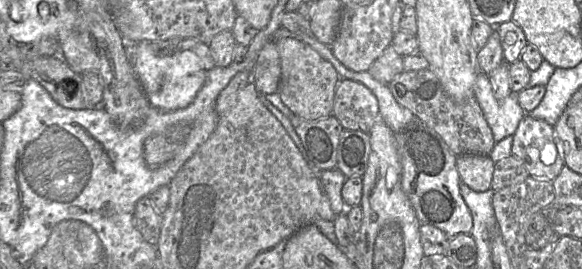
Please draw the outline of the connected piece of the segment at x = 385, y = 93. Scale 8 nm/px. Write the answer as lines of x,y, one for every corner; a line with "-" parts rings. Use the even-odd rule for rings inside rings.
284,27
278,28
273,34
273,37
276,40
292,37
307,43
334,66
340,78
354,80
365,85
375,95
378,101
379,118
394,132
399,131
414,118
417,118
411,111
396,101
388,84
377,81
368,71
356,72
347,68
334,56
330,46
319,42
315,37
297,35

